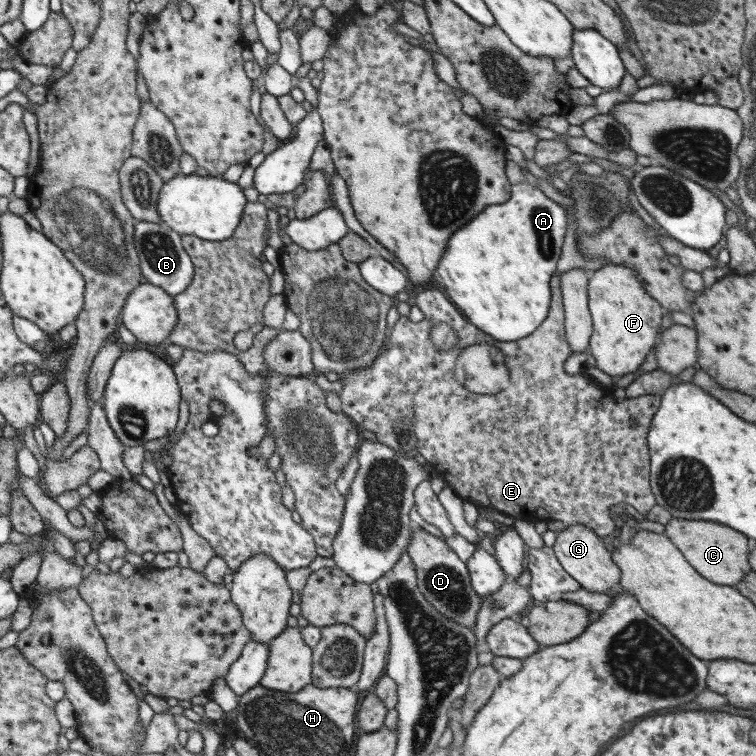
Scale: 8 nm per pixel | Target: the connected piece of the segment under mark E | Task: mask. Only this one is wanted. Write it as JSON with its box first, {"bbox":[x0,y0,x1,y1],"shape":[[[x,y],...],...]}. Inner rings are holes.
{"bbox":[339,276,661,537],"shape":[[[551,276],[550,284],[548,316],[532,334],[512,342],[502,342],[487,335],[472,324],[447,295],[432,290],[430,316],[426,314],[417,323],[401,316],[390,330],[390,344],[371,365],[339,374],[341,410],[358,427],[374,432],[377,438],[386,438],[398,422],[406,424],[412,420],[410,426],[416,424],[416,455],[423,456],[434,472],[464,501],[532,523],[556,519],[566,526],[581,523],[604,537],[610,535],[615,526],[610,518],[612,506],[630,505],[646,516],[657,504],[650,484],[651,461],[647,436],[661,397],[658,394],[625,397],[618,403],[612,394],[613,387],[596,384],[586,373],[570,375],[564,371],[564,362],[573,350],[566,340],[565,308],[559,276]],[[439,322],[445,322],[455,330],[455,347],[443,351],[435,347],[431,328]],[[480,343],[491,343],[506,355],[511,383],[495,395],[470,392],[453,371],[458,353],[466,346]],[[630,418],[637,420],[637,427],[630,426]]]}

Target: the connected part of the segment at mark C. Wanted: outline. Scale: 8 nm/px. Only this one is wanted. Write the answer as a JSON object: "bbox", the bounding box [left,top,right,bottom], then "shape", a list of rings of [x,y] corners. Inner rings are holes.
{"bbox":[663,517,753,586],"shape":[[[672,517],[665,525],[663,532],[676,546],[680,552],[684,552],[686,560],[695,568],[696,572],[710,580],[713,584],[728,584],[734,586],[736,582],[744,580],[751,572],[749,563],[749,552],[753,543],[742,536],[742,532],[730,530],[722,524],[714,524],[703,520],[680,520]]]}

